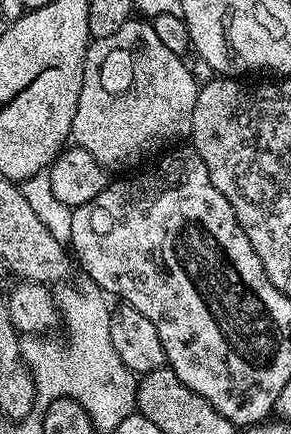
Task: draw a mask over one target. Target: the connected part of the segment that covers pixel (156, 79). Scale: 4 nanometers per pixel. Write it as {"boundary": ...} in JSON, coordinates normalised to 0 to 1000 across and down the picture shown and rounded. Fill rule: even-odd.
{"boundary":[[[457,39],[443,51],[436,51],[430,58],[416,58],[416,67],[402,67],[402,76],[388,76],[388,85],[361,85],[357,90],[330,90],[323,97],[302,106],[299,113],[299,138],[292,141],[292,150],[285,152],[285,194],[278,196],[278,224],[265,233],[265,260],[251,270],[251,288],[244,290],[244,311],[251,313],[254,327],[268,332],[268,336],[289,339],[306,353],[320,353],[320,362],[333,373],[351,380],[351,385],[371,387],[371,389],[392,389],[392,385],[409,385],[419,380],[419,376],[436,376],[447,371],[447,366],[478,366],[488,362],[491,355],[502,353],[502,348],[533,348],[543,343],[543,339],[570,341],[577,334],[570,329],[588,329],[598,325],[598,320],[615,320],[625,316],[653,313],[656,309],[656,272],[663,270],[663,251],[670,249],[670,235],[677,233],[677,224],[684,221],[684,205],[687,198],[670,191],[667,177],[656,173],[656,159],[653,152],[639,143],[632,143],[619,129],[598,127],[595,122],[581,122],[581,111],[564,104],[564,99],[543,90],[540,76],[533,74],[529,60],[515,51],[495,48],[488,41],[478,39]]]}

